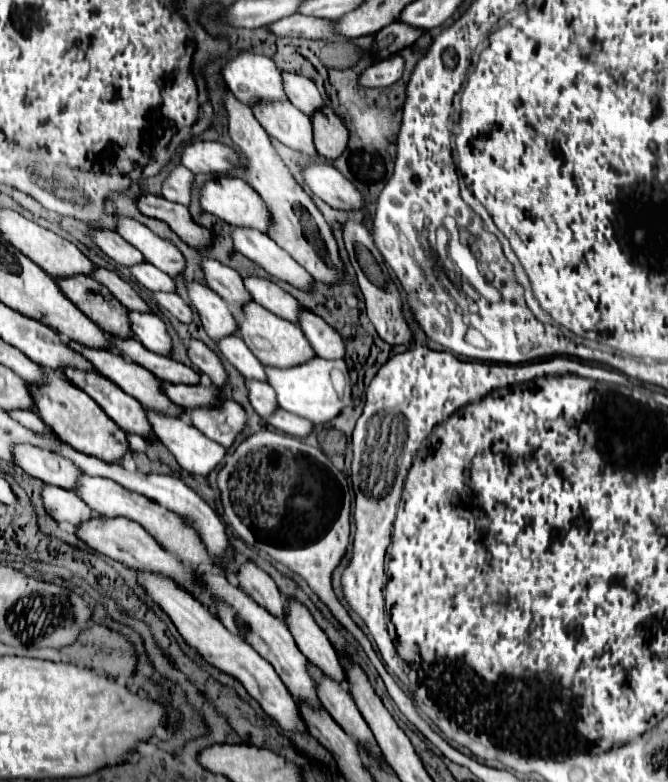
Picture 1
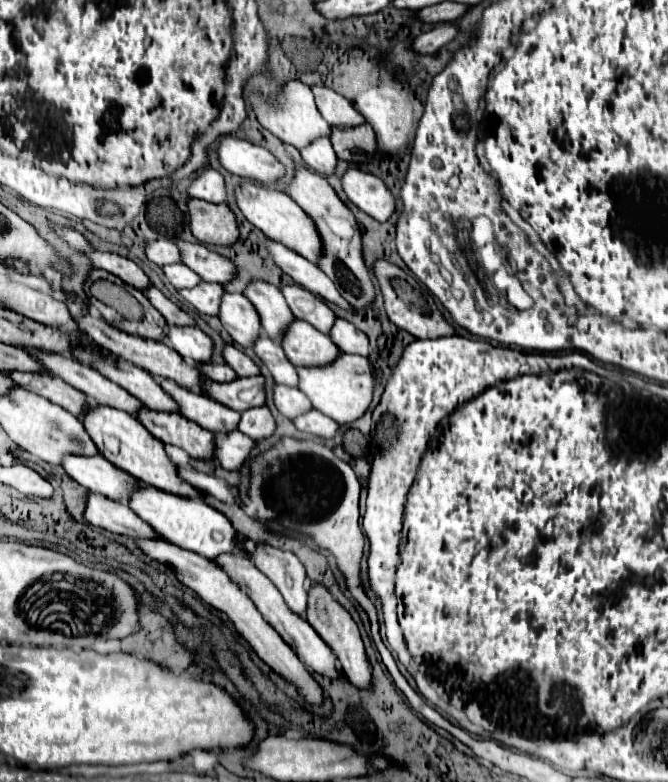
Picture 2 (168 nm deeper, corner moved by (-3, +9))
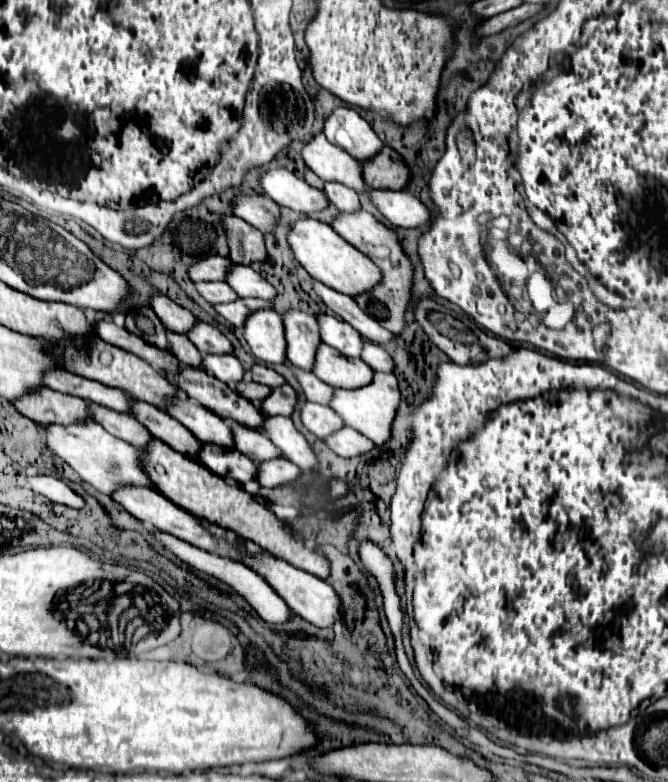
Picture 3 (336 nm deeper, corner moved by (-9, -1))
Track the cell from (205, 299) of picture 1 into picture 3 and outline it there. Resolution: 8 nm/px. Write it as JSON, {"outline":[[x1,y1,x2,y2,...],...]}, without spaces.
{"outline":[[261,309,249,315,245,321,245,341,251,347,251,353,263,363,285,363,285,329,281,313,273,309]]}

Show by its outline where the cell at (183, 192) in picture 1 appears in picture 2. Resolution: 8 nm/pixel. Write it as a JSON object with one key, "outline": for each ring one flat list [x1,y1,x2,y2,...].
{"outline":[[205,169,187,187,187,193,195,199,203,199,203,201,209,201,209,203,225,203,223,177,215,169]]}

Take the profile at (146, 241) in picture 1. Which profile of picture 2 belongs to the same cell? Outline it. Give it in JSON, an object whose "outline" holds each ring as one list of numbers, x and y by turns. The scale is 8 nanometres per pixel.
{"outline":[[177,239,175,245,181,253,181,263,195,271,207,283,225,283,235,277,235,267,229,259,209,251,201,243,187,243]]}

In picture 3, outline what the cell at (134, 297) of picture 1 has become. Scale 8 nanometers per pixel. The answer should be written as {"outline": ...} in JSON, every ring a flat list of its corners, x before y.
{"outline":[[199,321,195,329,191,329,191,335,187,337,191,339,191,343,195,343,195,347,199,347,203,355,231,355,233,353,231,341,217,327,209,323]]}

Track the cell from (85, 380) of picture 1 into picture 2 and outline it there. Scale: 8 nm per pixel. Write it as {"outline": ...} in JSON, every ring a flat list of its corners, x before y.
{"outline":[[141,407,137,411,137,419,159,441,181,447,193,459,211,459,209,445,213,445,213,433,197,427,193,421,181,417,179,413,169,413,169,411,165,413]]}

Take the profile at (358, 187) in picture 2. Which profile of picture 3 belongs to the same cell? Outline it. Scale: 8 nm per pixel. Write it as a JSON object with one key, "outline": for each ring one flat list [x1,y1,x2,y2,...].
{"outline":[[377,189,371,191,371,201,393,227,421,227,431,217,429,207,409,191]]}

